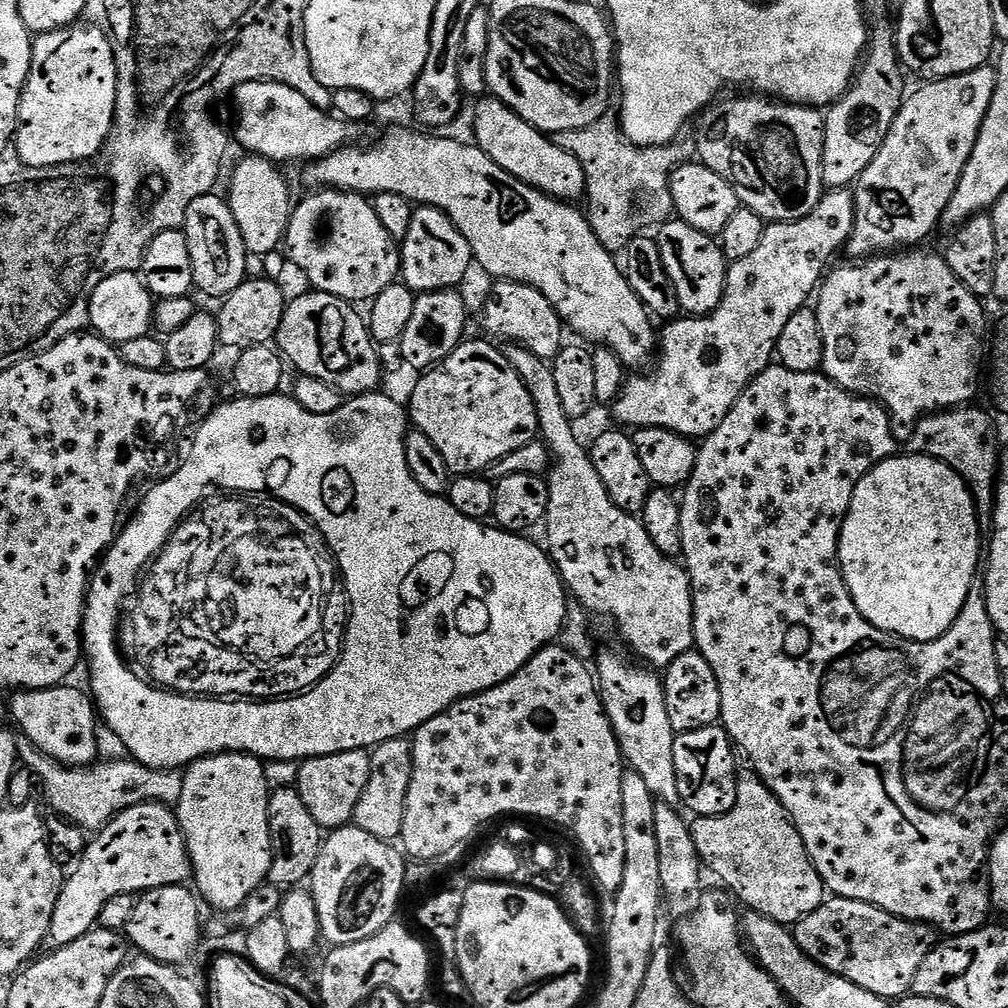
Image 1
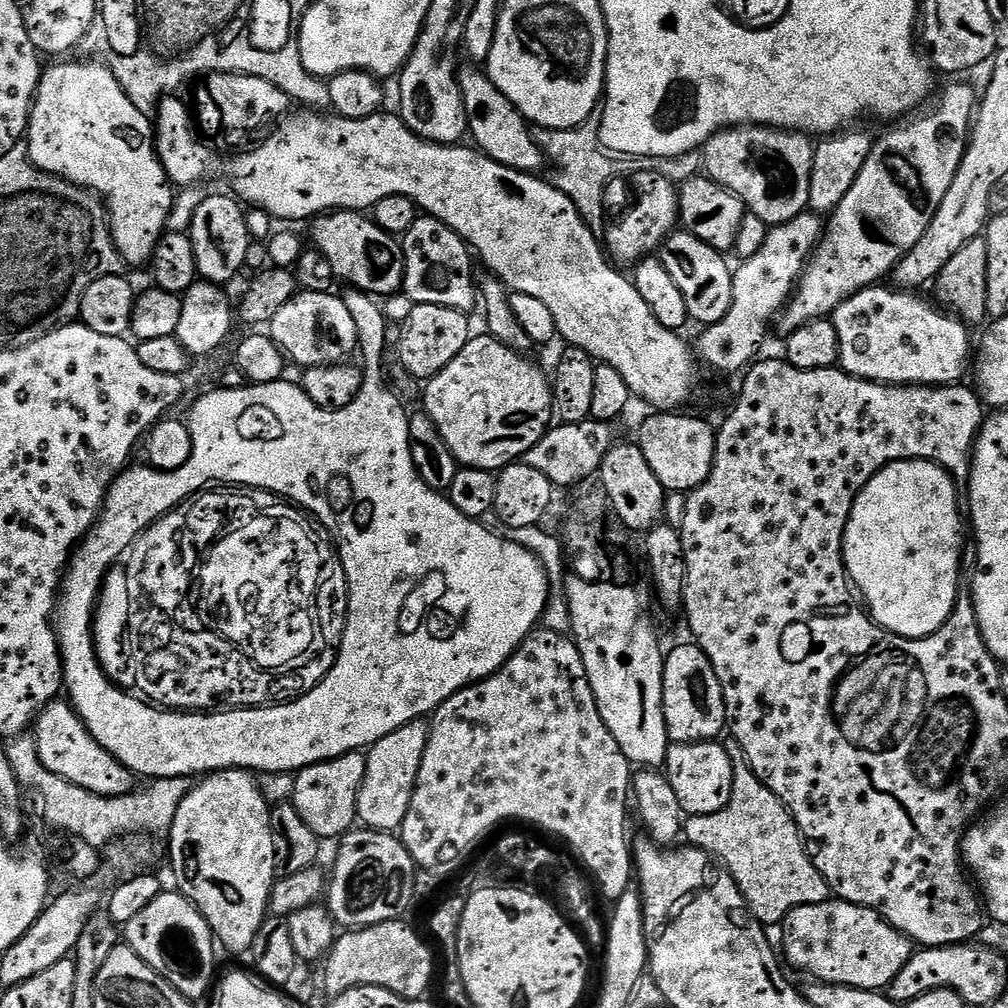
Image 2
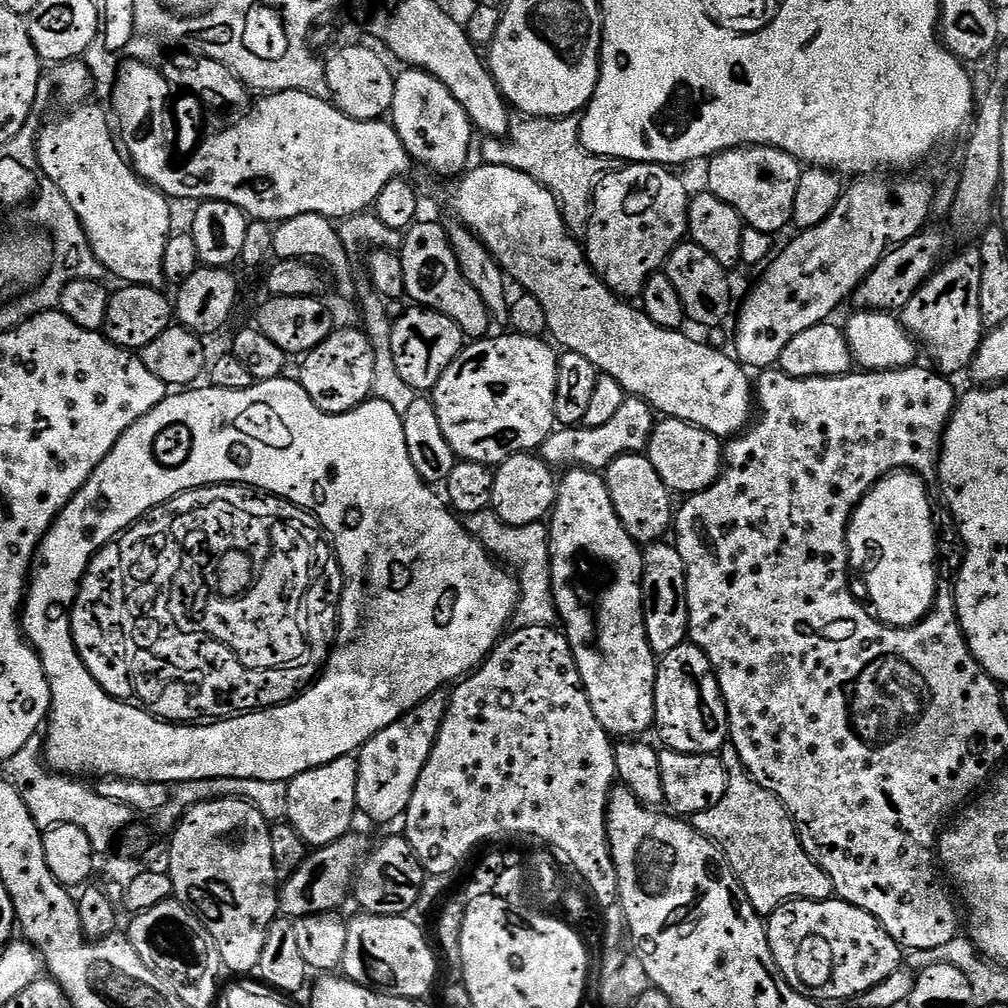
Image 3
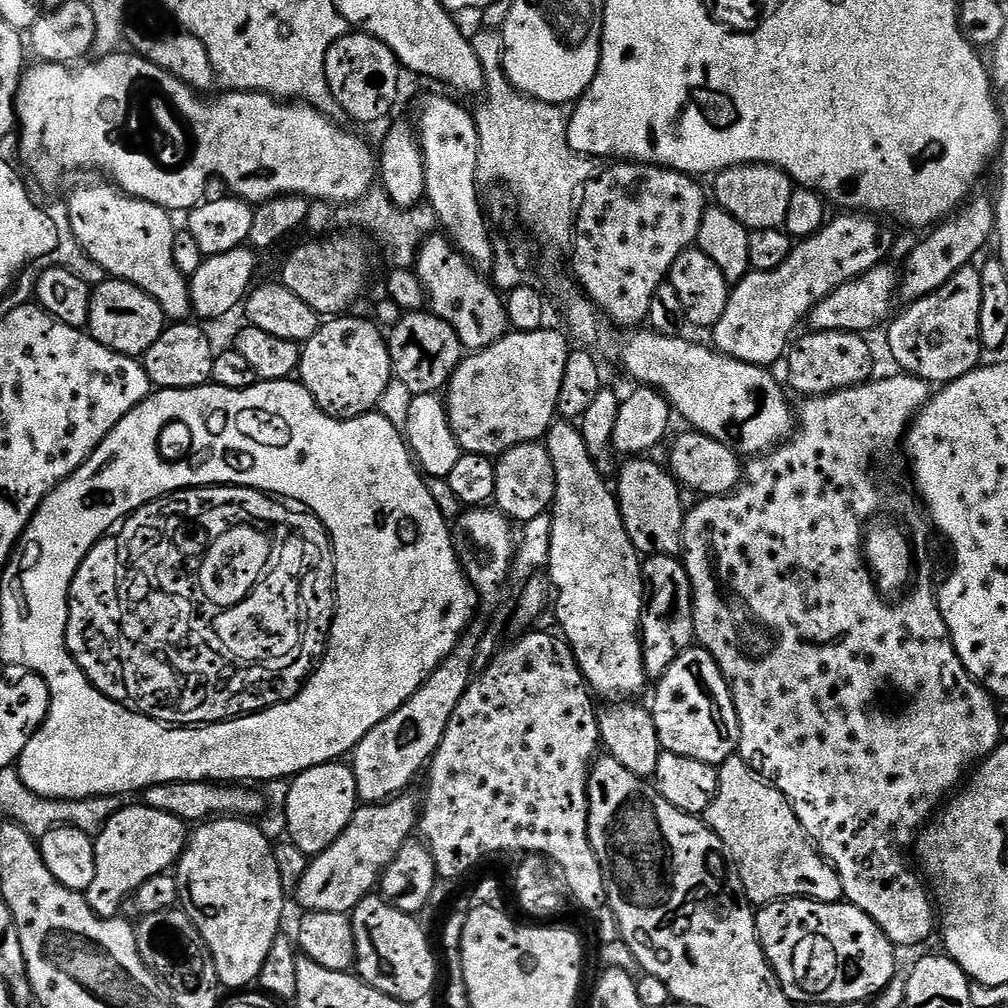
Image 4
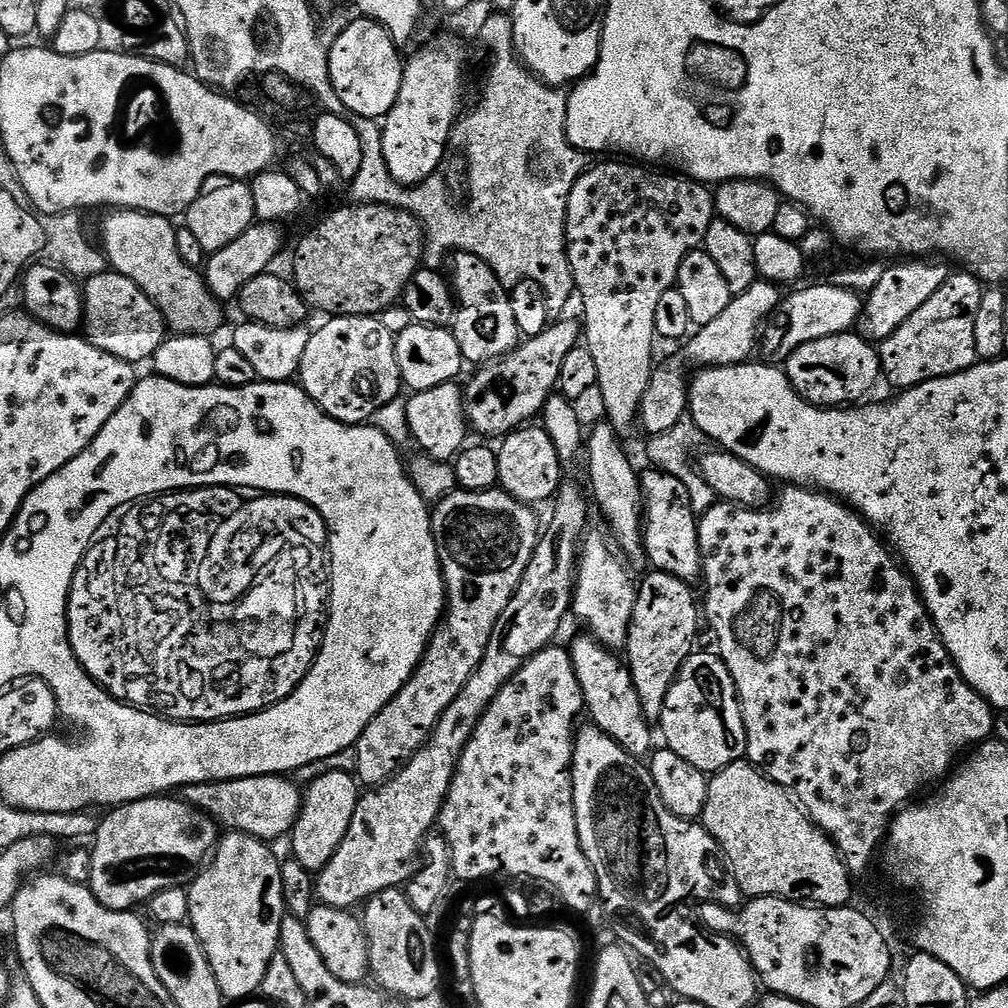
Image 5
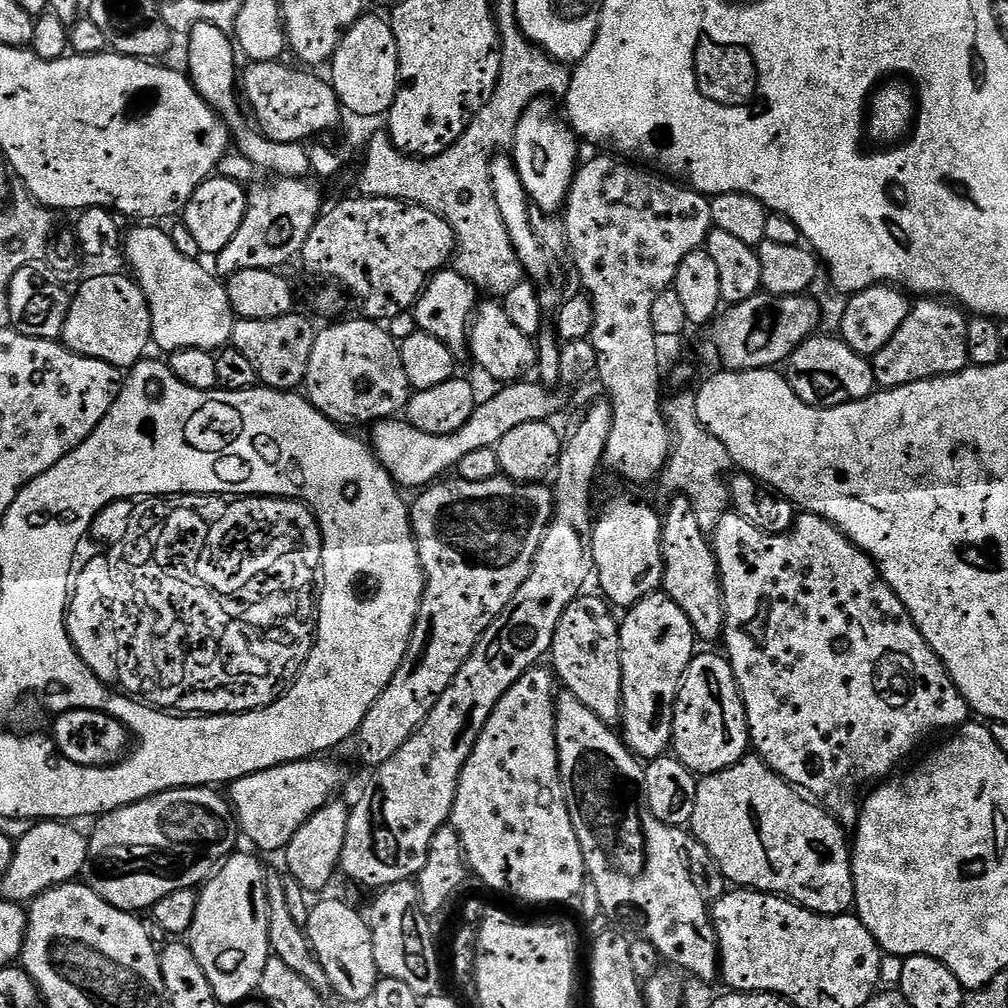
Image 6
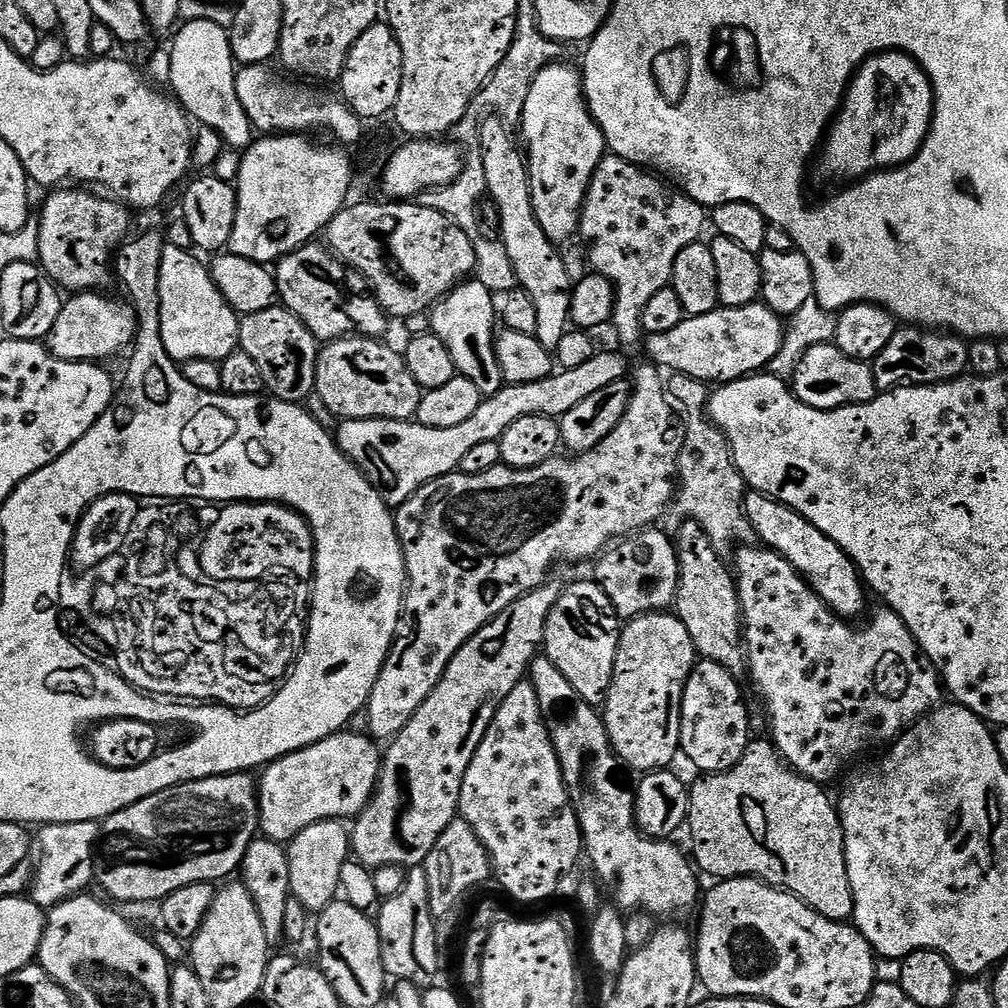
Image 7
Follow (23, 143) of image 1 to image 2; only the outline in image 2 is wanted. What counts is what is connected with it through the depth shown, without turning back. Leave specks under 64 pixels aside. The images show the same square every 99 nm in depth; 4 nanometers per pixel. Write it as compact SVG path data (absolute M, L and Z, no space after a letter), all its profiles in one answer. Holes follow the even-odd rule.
M52 62L52 65L45 67L40 73L40 84L36 88L36 98L32 105L32 112L28 116L28 130L26 133L26 147L28 157L37 168L44 172L49 172L55 176L61 176L64 180L69 180L72 184L77 184L79 188L87 188L88 191L99 194L106 201L106 211L108 213L108 224L112 228L112 241L118 250L118 254L123 258L125 265L140 268L149 263L156 249L157 242L164 235L168 226L168 216L172 213L172 202L174 199L174 185L168 179L166 170L160 165L160 157L156 155L156 145L153 137L144 132L139 132L136 128L149 127L149 113L134 106L126 94L126 90L120 85L119 75L112 72L104 64L60 64L64 62Z

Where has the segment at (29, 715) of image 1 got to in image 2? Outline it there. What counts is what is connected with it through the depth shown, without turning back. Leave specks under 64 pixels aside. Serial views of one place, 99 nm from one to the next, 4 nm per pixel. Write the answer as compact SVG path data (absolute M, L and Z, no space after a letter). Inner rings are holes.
M57 698L41 710L34 721L34 739L36 753L46 766L58 778L66 778L66 782L74 782L74 786L82 786L82 790L90 790L90 794L99 796L125 796L137 787L138 780L133 772L118 758L109 754L102 745L86 730L82 718L73 710L67 699Z

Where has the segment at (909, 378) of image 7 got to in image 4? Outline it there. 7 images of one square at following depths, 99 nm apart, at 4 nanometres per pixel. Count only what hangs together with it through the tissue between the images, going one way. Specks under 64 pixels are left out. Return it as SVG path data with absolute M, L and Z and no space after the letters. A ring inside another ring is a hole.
M979 267L958 270L946 286L903 310L900 317L897 315L887 325L888 352L901 373L927 380L932 386L943 386L973 372L981 363L978 314L982 311L982 278Z

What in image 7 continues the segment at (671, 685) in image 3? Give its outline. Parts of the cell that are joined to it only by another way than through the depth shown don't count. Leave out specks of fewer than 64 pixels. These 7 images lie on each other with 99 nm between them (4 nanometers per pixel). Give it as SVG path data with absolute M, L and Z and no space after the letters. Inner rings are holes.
M700 660L688 674L680 707L680 752L697 768L697 773L729 772L742 758L742 754L746 754L746 746L750 739L748 708L744 705L744 696L740 693L736 680L737 677L728 669L709 660Z

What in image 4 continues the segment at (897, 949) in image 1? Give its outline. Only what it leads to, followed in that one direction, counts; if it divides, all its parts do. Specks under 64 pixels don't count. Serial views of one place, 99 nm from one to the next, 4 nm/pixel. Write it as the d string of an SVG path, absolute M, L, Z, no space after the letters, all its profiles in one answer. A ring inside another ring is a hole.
M799 898L775 900L756 912L756 933L782 990L797 1006L871 1001L883 991L895 974L897 945L888 941L884 931L865 912L847 902L823 904L817 900Z

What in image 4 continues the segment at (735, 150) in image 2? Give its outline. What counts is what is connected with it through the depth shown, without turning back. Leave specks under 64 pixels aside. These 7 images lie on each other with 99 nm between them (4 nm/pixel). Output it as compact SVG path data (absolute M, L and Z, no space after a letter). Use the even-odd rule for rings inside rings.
M739 164L736 168L726 168L722 172L715 173L714 180L716 180L715 203L725 208L734 218L738 218L738 222L742 222L749 230L784 228L794 182L781 168L769 164Z

